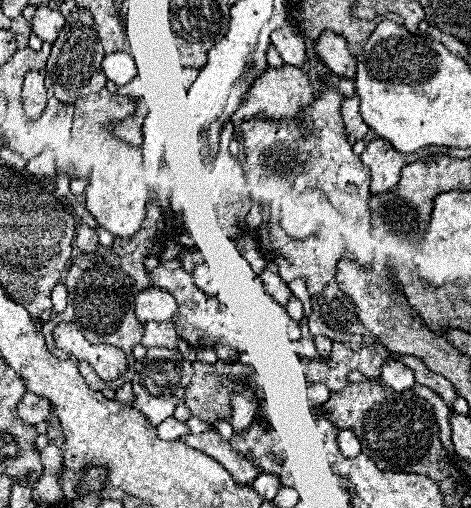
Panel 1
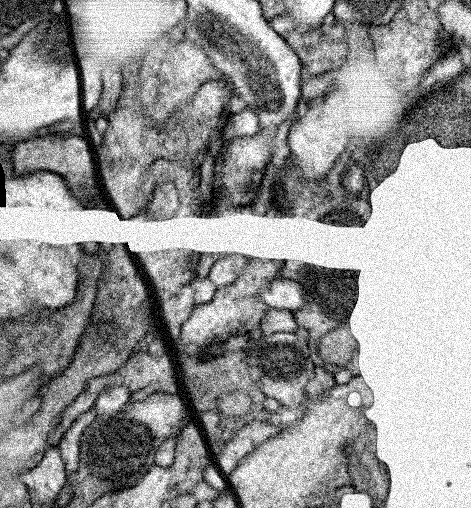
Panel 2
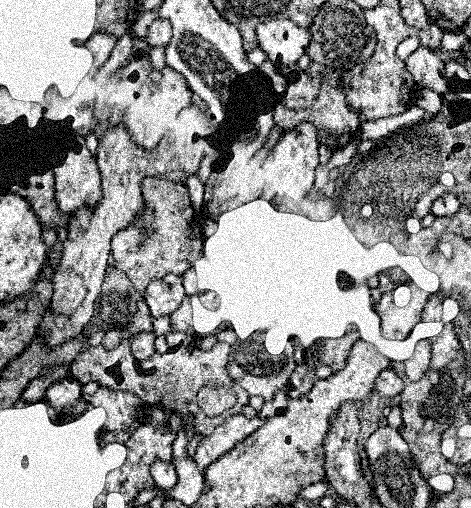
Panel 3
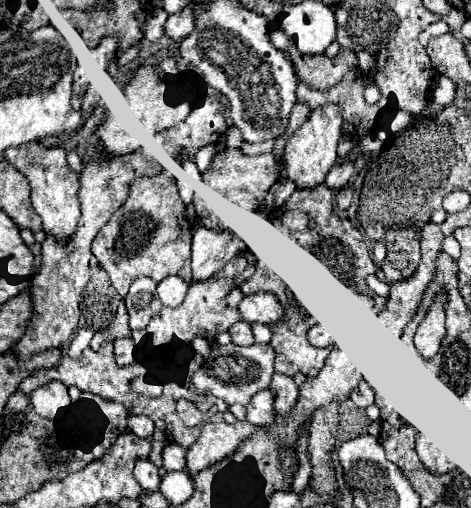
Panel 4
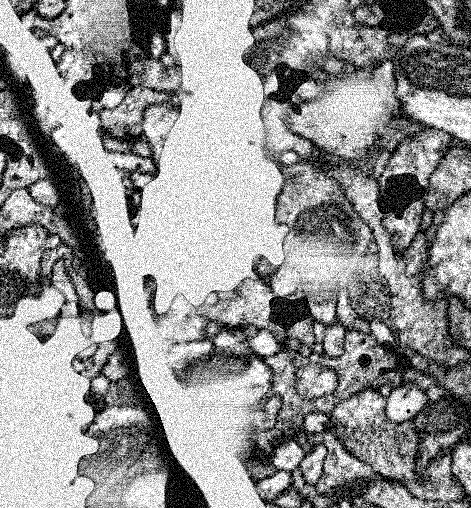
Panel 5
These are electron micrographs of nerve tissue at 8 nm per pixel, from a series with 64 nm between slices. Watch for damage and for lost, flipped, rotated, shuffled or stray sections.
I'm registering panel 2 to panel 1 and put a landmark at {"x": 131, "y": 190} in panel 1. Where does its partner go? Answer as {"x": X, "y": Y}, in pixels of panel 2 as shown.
{"x": 302, "y": 137}

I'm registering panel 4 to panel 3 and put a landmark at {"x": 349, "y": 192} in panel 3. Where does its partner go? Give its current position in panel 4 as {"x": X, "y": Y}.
{"x": 365, "y": 186}

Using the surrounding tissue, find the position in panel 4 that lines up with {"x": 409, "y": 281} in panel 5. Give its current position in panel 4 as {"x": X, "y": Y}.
{"x": 60, "y": 287}

